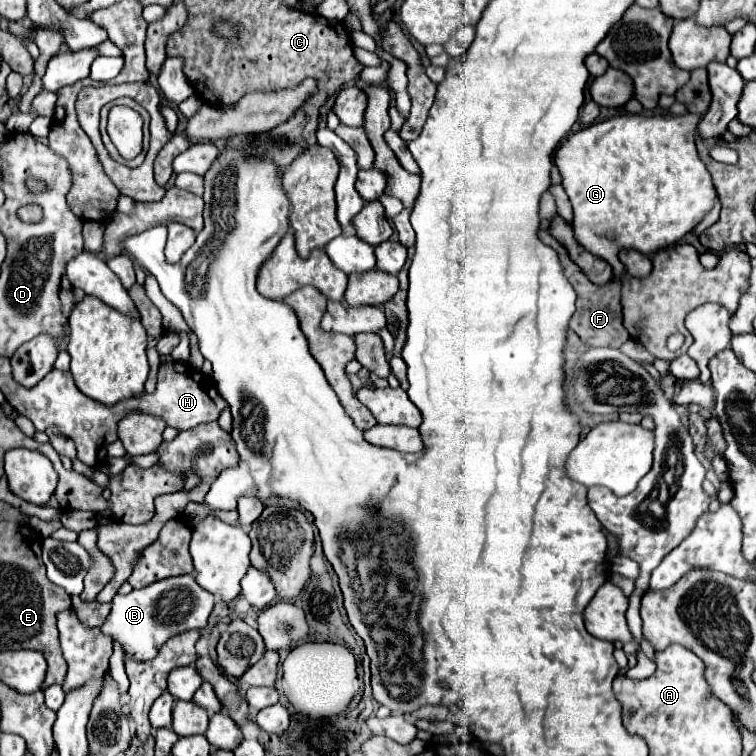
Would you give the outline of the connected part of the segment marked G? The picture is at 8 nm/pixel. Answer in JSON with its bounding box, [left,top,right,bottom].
[554,113,716,281]

